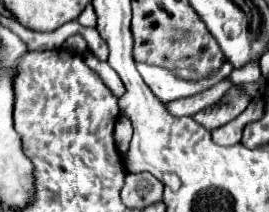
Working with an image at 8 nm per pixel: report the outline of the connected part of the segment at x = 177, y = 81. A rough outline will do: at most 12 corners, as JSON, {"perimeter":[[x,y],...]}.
{"perimeter":[[136,64],[140,76],[162,102],[192,96],[228,76],[234,66],[222,66],[212,80],[186,82],[158,68]]}

